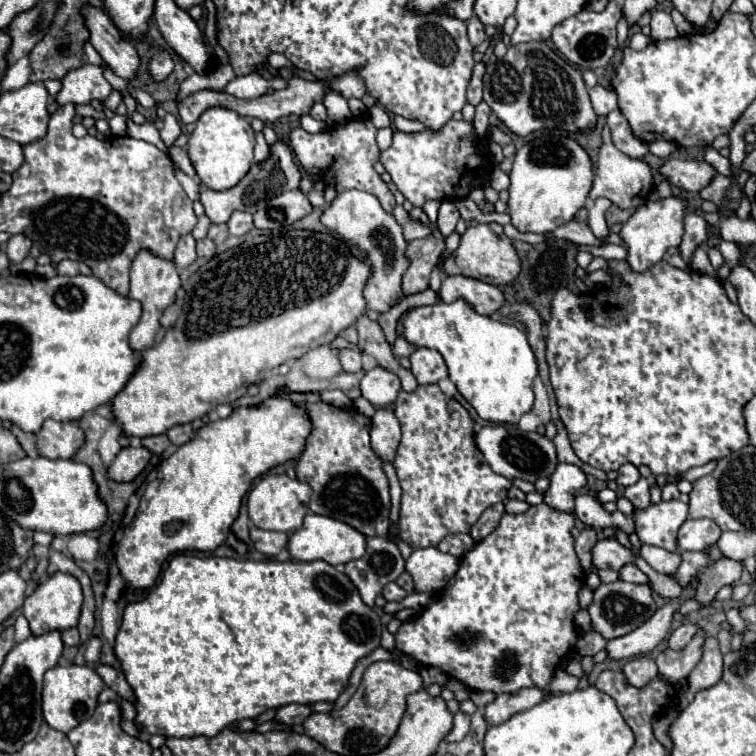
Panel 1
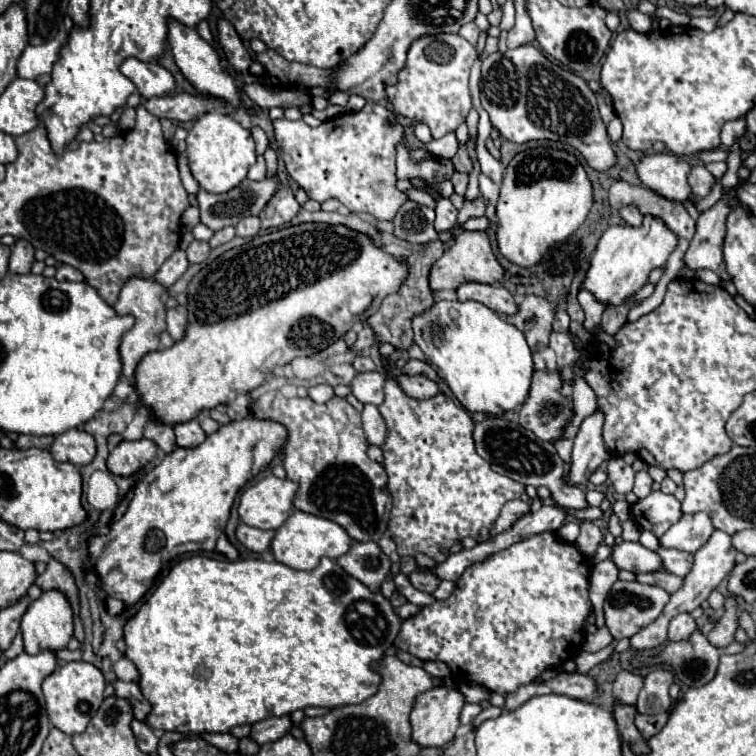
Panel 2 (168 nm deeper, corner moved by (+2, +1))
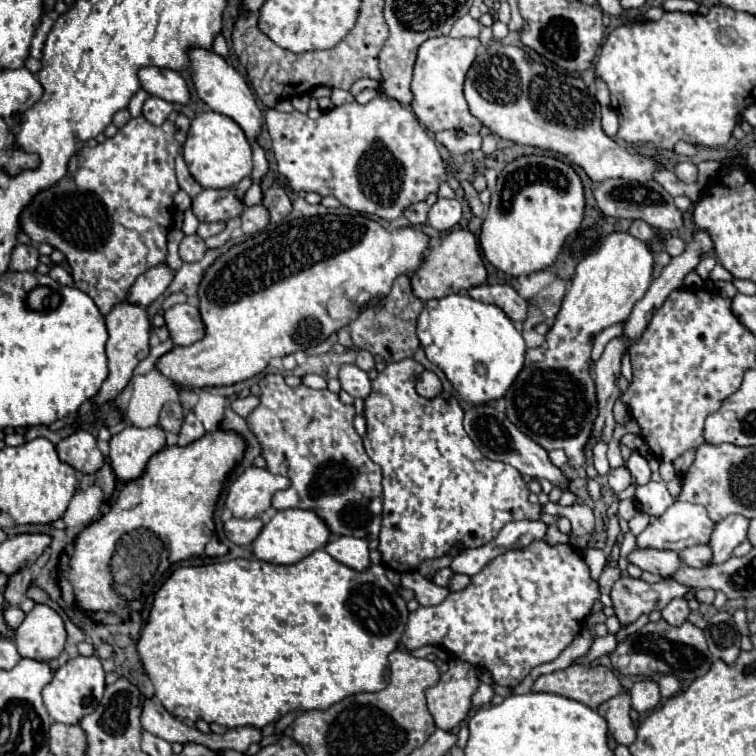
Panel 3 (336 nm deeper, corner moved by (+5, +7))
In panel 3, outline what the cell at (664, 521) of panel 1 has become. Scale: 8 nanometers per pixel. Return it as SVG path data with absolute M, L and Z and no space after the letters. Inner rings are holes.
M650 481L642 487L636 487L634 499L640 511L650 517L660 517L674 503L674 497L668 493L666 483L662 481Z

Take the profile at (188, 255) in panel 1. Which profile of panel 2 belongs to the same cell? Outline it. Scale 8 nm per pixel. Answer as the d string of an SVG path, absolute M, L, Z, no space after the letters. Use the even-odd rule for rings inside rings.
M177 249L177 251L163 263L163 267L157 271L155 279L159 281L159 285L163 285L165 289L169 289L169 287L185 273L187 267L189 267L189 261L185 259L185 251L183 251L183 249Z

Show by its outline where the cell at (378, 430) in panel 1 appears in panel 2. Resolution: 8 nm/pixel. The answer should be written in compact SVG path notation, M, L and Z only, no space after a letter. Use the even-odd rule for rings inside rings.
M365 405L365 409L361 411L361 421L367 441L381 447L381 443L385 441L385 421L381 419L379 409L375 405Z

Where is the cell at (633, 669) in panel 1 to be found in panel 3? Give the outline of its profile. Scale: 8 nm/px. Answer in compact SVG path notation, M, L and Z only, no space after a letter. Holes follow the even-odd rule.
M622 691L598 707L598 713L608 721L608 729L618 745L632 745L636 741L636 725L630 721L630 709L632 701L628 691Z

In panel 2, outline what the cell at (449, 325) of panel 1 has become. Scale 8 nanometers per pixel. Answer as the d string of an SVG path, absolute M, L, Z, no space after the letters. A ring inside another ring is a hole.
M437 301L429 311L417 315L413 319L415 343L421 347L425 357L441 371L443 379L451 387L453 395L461 401L461 405L475 413L489 413L489 415L503 415L505 411L513 411L525 401L529 393L529 383L533 375L533 361L531 349L525 341L525 335L517 331L511 323L501 319L495 311L485 307L477 301Z

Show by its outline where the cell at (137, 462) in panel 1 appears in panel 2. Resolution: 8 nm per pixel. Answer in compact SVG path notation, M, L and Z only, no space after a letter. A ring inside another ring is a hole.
M149 439L139 441L121 441L107 459L107 467L113 475L129 477L151 463L157 455L157 445Z

